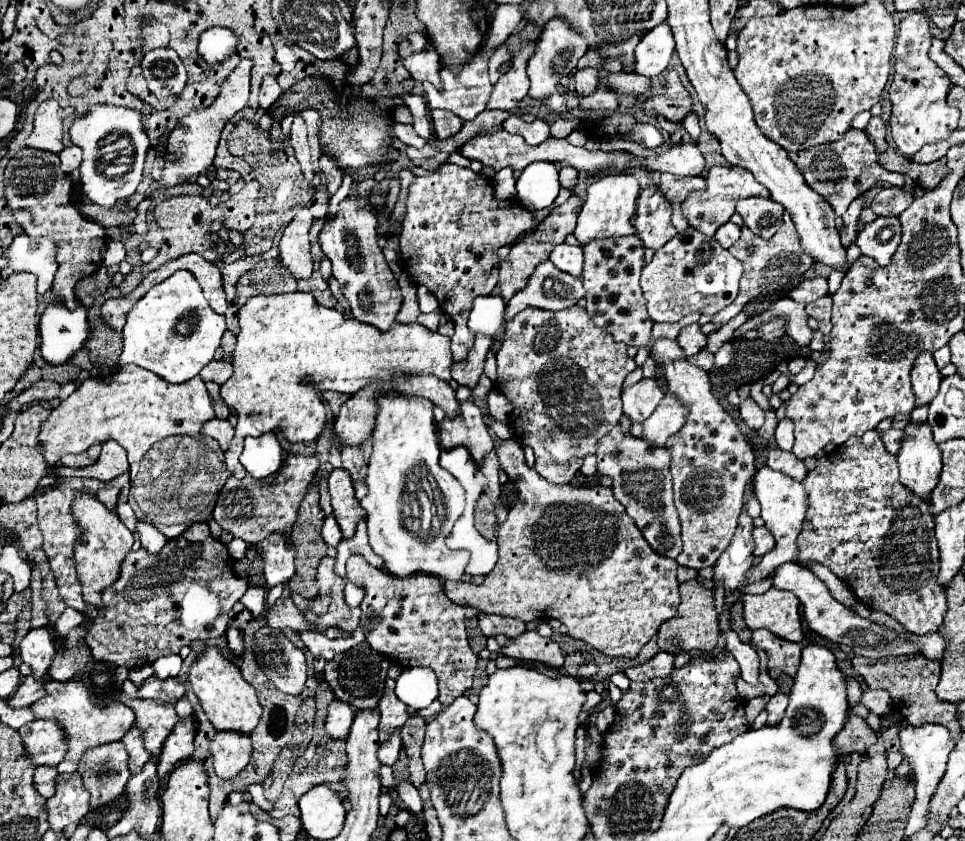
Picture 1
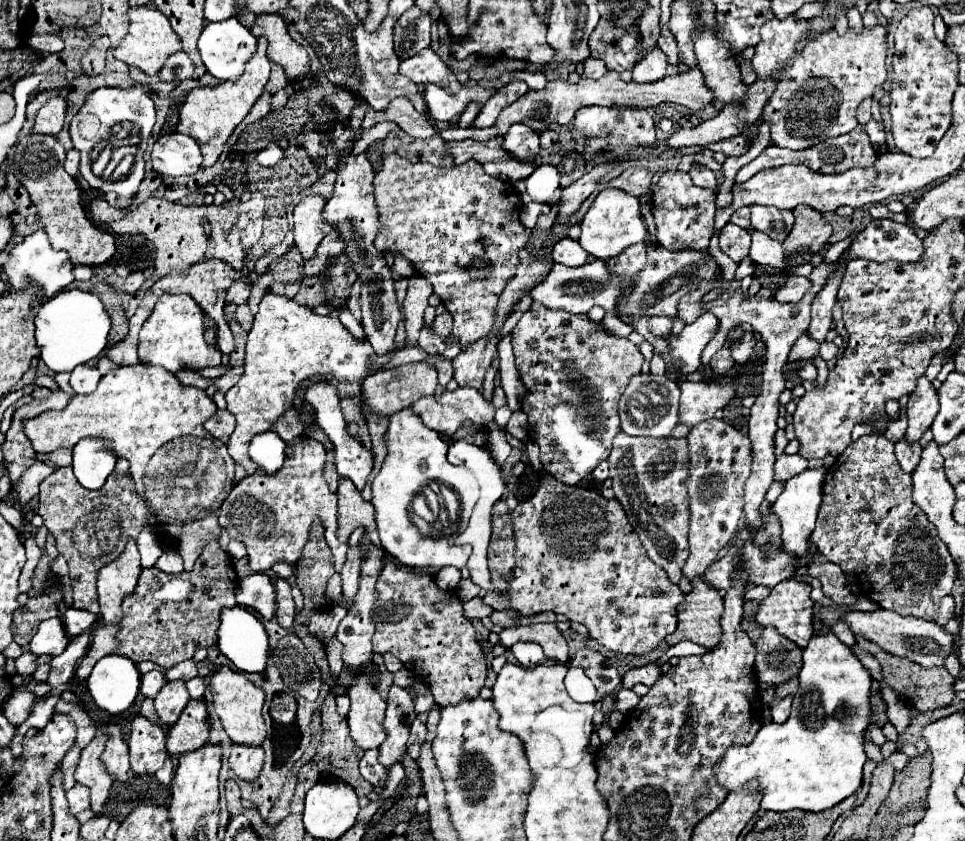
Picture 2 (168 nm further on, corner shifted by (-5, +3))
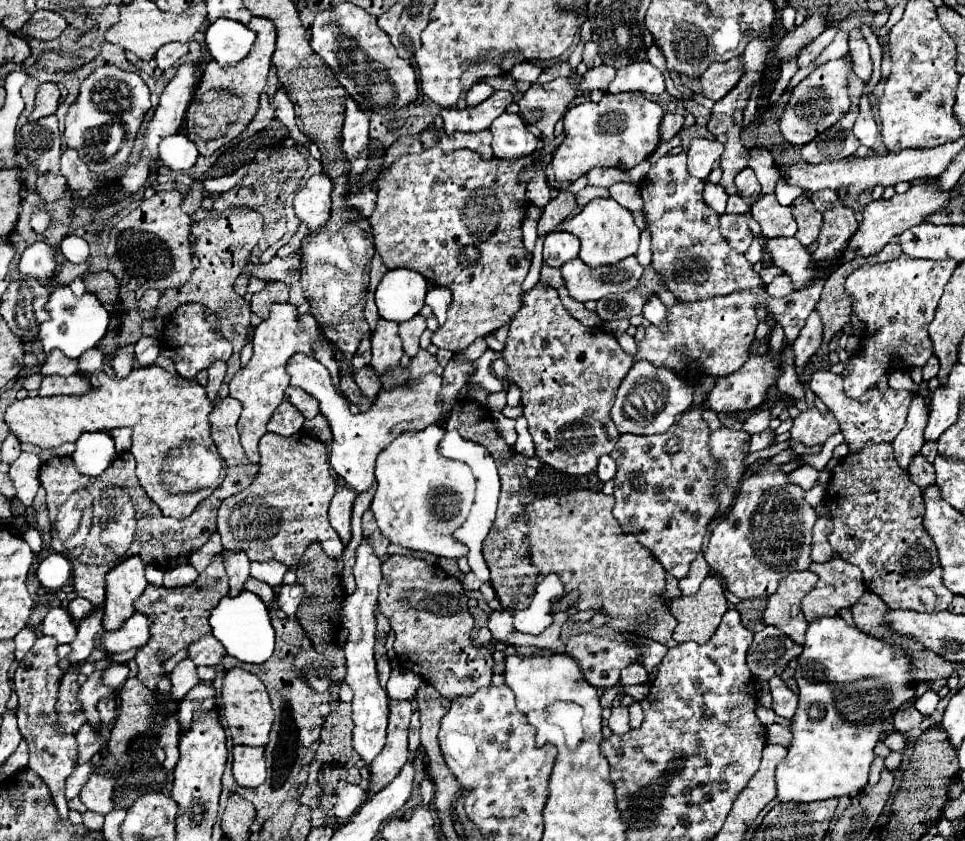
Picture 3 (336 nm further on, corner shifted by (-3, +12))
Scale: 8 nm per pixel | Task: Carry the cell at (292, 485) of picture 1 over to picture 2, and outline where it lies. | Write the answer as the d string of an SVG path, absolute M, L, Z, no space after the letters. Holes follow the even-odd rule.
M299 436L287 442L285 454L285 464L277 474L257 470L253 476L245 476L243 482L233 486L219 508L219 526L223 526L231 538L247 546L249 568L253 572L265 572L275 562L295 564L308 540L311 522L321 518L325 540L333 552L335 570L339 572L349 546L337 538L337 494L327 488L323 478L325 448L313 438Z

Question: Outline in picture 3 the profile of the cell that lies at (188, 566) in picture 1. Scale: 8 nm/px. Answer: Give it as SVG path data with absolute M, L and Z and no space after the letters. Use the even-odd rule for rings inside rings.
M219 557L199 575L199 579L189 587L179 589L165 589L157 585L147 585L145 593L137 599L137 611L145 613L151 621L151 639L149 643L135 655L135 661L139 665L137 679L143 681L143 685L151 691L157 691L157 681L165 677L163 663L171 659L179 649L191 645L203 635L211 633L209 625L209 611L229 593L229 581L225 575L223 561ZM199 611L199 613L197 613Z

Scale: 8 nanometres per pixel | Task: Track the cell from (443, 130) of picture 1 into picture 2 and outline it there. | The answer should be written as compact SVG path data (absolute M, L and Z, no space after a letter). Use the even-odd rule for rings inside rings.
M467 106L467 110L465 110L465 112L459 116L457 126L459 126L459 128L467 128L467 126L471 126L479 110L481 110L481 106Z

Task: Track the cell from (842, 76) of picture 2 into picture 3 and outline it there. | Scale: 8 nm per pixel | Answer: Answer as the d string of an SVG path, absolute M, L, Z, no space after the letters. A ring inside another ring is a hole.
M837 59L819 65L809 77L805 77L793 91L791 99L785 105L785 113L781 117L781 133L791 145L805 145L813 141L819 133L835 125L851 105L849 93L847 93L847 75L853 71L853 63L849 59Z

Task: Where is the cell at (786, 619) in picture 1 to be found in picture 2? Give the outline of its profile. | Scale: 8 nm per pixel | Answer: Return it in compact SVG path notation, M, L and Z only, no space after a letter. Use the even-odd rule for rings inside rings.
M783 580L779 582L771 594L759 604L759 610L755 614L755 622L759 626L775 626L779 630L779 634L783 634L785 638L793 640L799 648L805 648L809 638L813 636L813 600L809 598L811 586L801 582L801 580Z

